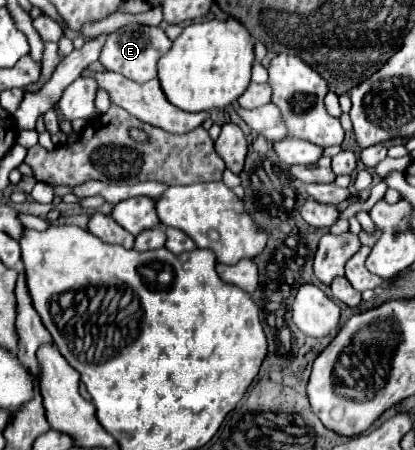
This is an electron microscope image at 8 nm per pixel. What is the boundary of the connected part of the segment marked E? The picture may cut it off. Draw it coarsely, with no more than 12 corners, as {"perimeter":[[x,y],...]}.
{"perimeter":[[160,26],[112,32],[100,62],[136,82],[158,76],[172,48]]}

